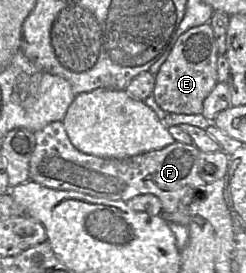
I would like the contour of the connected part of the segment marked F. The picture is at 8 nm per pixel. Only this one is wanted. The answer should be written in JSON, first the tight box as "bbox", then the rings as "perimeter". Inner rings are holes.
{"bbox":[29,121,207,213],"perimeter":[[[62,121],[52,122],[42,130],[34,132],[34,135],[36,146],[30,159],[29,181],[54,190],[74,191],[98,199],[122,202],[127,202],[138,195],[151,194],[160,200],[163,212],[173,213],[181,207],[189,206],[198,189],[207,184],[199,176],[199,150],[194,144],[186,145],[175,141],[160,150],[150,151],[126,159],[108,159],[88,155],[77,150],[70,142]]]}

